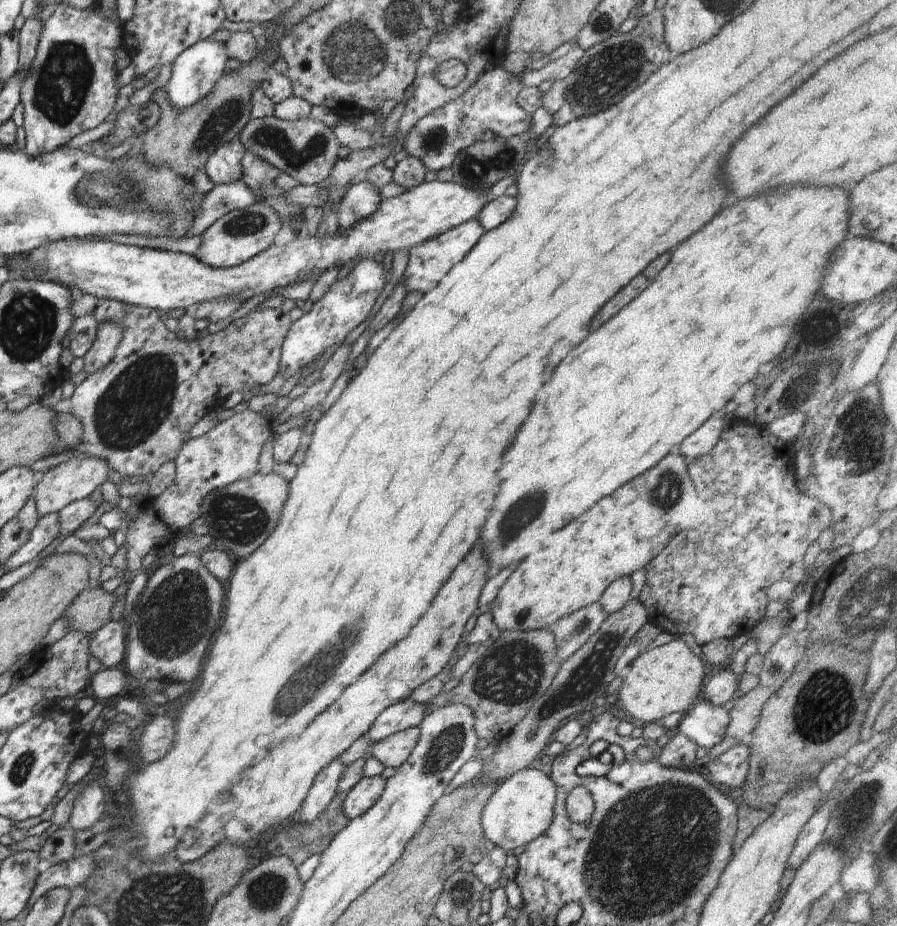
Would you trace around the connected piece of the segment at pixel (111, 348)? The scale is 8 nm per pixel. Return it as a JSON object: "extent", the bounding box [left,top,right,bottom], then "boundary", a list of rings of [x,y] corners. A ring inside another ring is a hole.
{"extent":[83,323,122,373],"boundary":[[[102,323],[97,328],[97,337],[90,350],[83,356],[83,370],[90,373],[99,371],[115,355],[116,347],[122,338],[121,327],[117,323]]]}

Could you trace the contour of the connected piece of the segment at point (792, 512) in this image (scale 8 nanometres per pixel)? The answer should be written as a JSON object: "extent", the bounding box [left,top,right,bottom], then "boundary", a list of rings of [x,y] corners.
{"extent":[639,420,831,647],"boundary":[[[740,420],[738,424],[732,424],[727,429],[721,430],[721,437],[708,454],[695,459],[685,459],[689,478],[692,479],[696,491],[696,516],[692,520],[692,528],[696,528],[696,532],[694,530],[678,532],[678,536],[674,536],[674,540],[645,566],[646,580],[639,595],[641,603],[647,610],[650,623],[653,622],[662,631],[675,636],[692,635],[701,647],[710,641],[734,639],[741,634],[748,635],[758,623],[766,618],[766,606],[770,601],[767,597],[768,589],[772,588],[773,584],[779,580],[799,583],[804,578],[802,560],[804,560],[808,546],[812,542],[816,542],[818,536],[831,526],[830,509],[818,499],[806,496],[796,487],[798,480],[795,474],[795,453],[797,448],[793,443],[779,439],[770,433],[768,427],[761,422],[750,423]]]}

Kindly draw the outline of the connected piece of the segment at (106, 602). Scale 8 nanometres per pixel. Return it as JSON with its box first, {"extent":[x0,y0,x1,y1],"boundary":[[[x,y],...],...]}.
{"extent":[63,589,116,634],"boundary":[[[84,589],[63,616],[68,618],[70,630],[90,634],[110,621],[110,608],[115,602],[116,597],[104,589]]]}

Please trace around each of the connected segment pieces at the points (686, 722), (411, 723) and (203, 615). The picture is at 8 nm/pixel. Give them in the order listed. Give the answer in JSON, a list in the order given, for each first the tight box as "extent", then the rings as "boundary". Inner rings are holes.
[{"extent":[678,699,729,749],"boundary":[[[700,699],[684,714],[678,730],[698,746],[711,749],[724,740],[729,722],[729,710]]]},{"extent":[366,699,425,746],"boundary":[[[412,699],[401,700],[385,708],[366,734],[371,740],[371,746],[391,734],[407,728],[419,727],[425,717],[424,709],[425,705]]]},{"extent":[124,553,224,683],"boundary":[[[188,553],[184,556],[177,557],[168,564],[161,565],[158,570],[149,576],[147,585],[141,595],[139,596],[133,610],[137,618],[135,618],[134,627],[128,628],[127,635],[127,648],[126,648],[126,659],[124,660],[124,668],[126,672],[130,673],[132,676],[139,678],[141,681],[146,680],[158,680],[162,683],[174,683],[174,682],[192,682],[198,678],[200,674],[200,662],[208,650],[208,644],[210,644],[210,638],[220,622],[220,614],[222,614],[222,602],[224,602],[224,590],[222,590],[222,583],[215,577],[212,573],[202,564],[199,556],[196,553]]]}]

